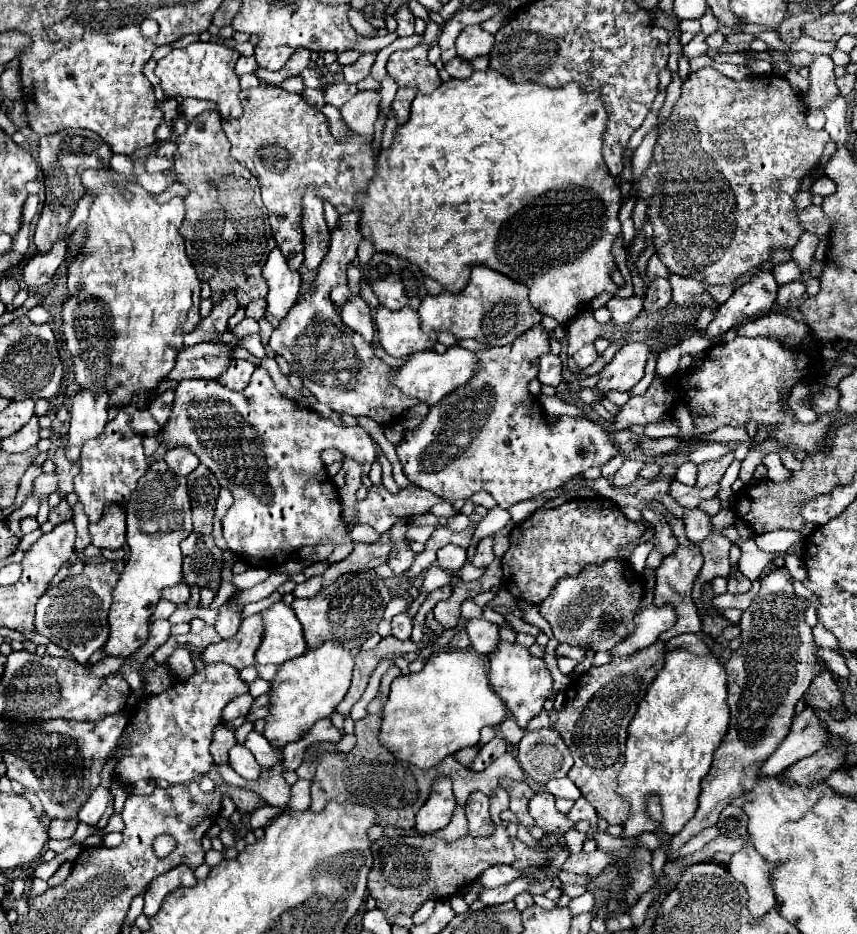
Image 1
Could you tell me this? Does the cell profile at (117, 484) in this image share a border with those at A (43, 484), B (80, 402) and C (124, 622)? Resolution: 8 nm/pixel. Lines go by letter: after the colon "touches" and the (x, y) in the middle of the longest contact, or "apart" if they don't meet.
A: apart
B: touches (89, 440)
C: touches (136, 488)

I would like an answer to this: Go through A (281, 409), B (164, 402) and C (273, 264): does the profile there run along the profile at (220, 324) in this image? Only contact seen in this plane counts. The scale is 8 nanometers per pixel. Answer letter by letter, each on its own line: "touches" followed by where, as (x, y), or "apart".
A: apart
B: apart
C: apart

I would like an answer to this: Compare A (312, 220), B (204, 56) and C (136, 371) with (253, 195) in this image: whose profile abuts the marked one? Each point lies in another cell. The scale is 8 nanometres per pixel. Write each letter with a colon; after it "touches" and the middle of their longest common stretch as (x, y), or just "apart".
A: apart
B: touches (219, 115)
C: touches (184, 242)

